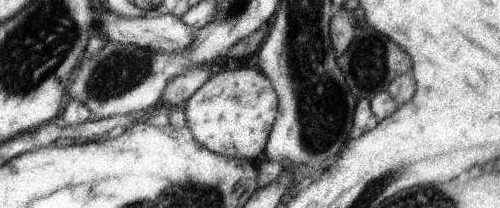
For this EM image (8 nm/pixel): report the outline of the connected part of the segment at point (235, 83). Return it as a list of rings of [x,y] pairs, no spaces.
[[[235,68],[213,74],[187,102],[184,116],[193,139],[209,152],[225,158],[257,162],[277,116],[277,96],[271,82],[253,68]]]

